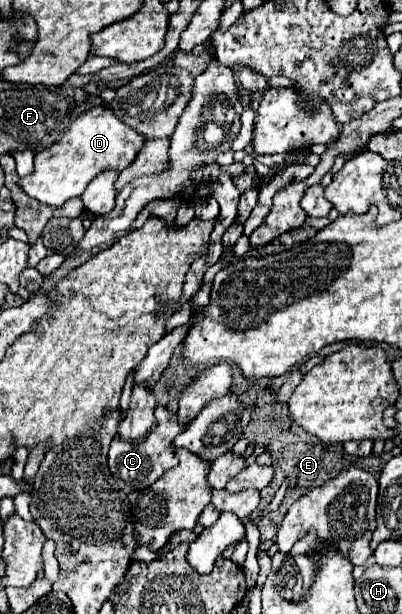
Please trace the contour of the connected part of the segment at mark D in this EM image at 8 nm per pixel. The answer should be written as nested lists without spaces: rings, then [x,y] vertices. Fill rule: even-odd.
[[[92,106],[84,110],[68,128],[68,132],[50,148],[36,152],[34,156],[34,172],[18,180],[18,186],[34,200],[60,208],[66,200],[82,196],[84,188],[90,184],[94,176],[98,176],[106,168],[124,170],[134,162],[138,150],[144,146],[146,138],[142,134],[134,134],[124,122],[114,118],[104,106]]]

